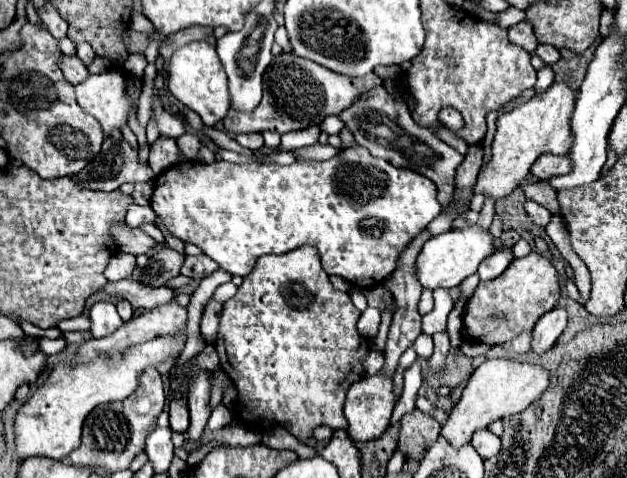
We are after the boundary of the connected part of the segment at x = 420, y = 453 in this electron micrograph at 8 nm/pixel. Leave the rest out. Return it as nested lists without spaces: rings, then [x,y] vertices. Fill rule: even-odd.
[[[408,412],[400,420],[400,436],[398,436],[398,448],[402,454],[406,454],[406,460],[420,462],[426,454],[426,450],[436,442],[440,436],[440,424],[420,412]]]

